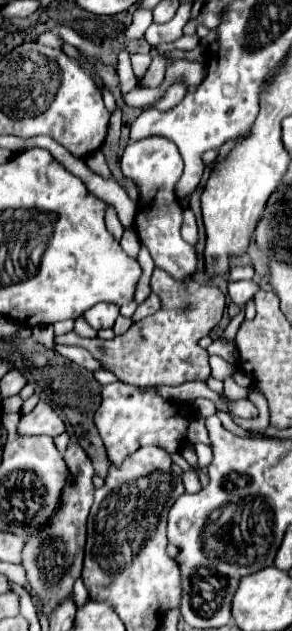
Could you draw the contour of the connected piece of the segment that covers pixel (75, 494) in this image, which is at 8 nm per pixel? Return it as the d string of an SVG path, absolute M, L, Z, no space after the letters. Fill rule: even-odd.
M69 443L63 453L63 459L71 471L73 485L67 489L67 497L63 497L63 509L53 515L49 527L27 541L23 549L23 567L27 571L27 579L33 591L39 593L39 607L45 615L49 615L73 589L77 577L81 577L83 569L83 547L85 547L85 523L89 517L89 509L93 503L93 465L87 459L87 453L77 443Z

